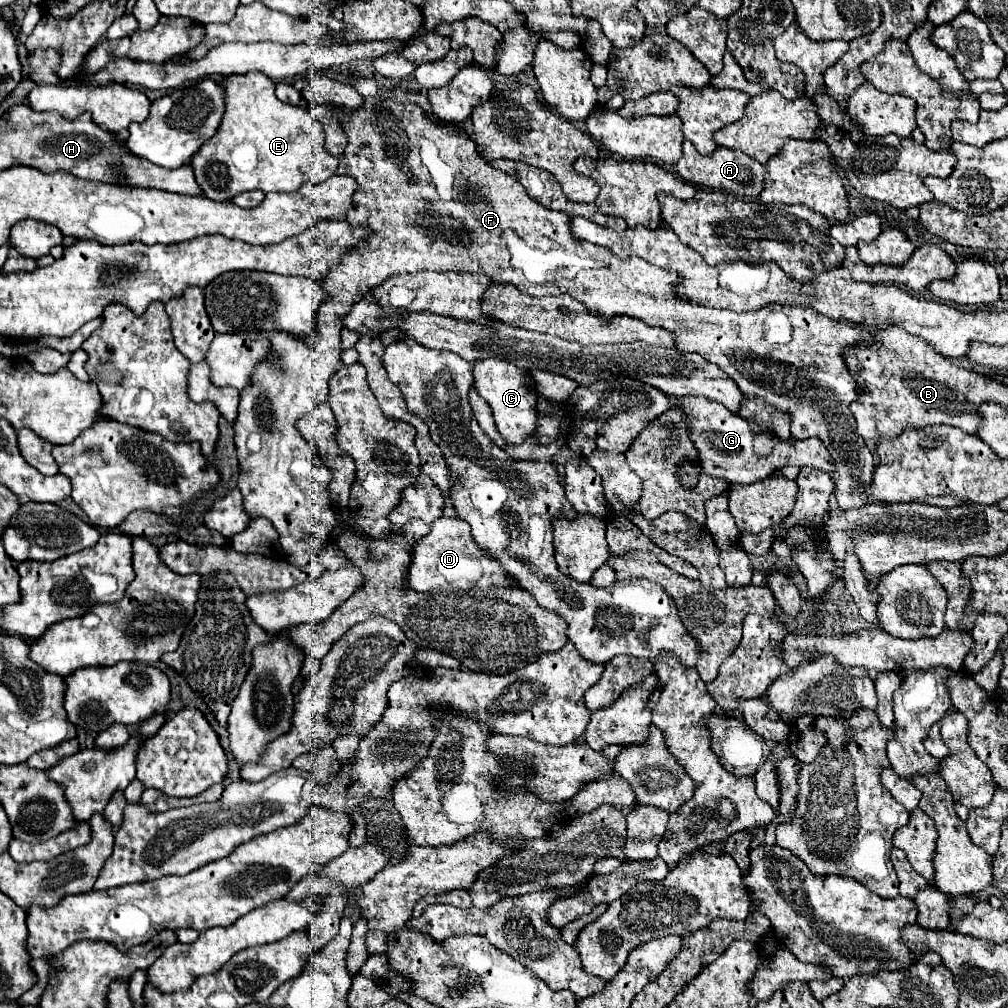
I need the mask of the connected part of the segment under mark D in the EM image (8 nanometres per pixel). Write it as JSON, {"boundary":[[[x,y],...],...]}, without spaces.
{"boundary":[[[437,518],[437,522],[433,522],[431,532],[415,542],[413,560],[407,568],[405,582],[411,590],[417,592],[429,592],[429,590],[453,592],[453,590],[469,590],[475,586],[503,588],[515,584],[515,580],[499,566],[497,560],[489,558],[483,550],[479,550],[469,532],[469,524],[459,518],[455,520]]]}

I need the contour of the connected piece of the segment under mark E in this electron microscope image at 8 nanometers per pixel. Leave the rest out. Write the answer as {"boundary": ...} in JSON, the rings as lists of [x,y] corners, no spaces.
{"boundary":[[[261,72],[237,74],[223,80],[227,90],[225,98],[225,118],[213,138],[201,146],[201,150],[191,158],[195,178],[203,188],[203,194],[215,202],[231,200],[233,196],[247,190],[263,192],[293,192],[305,182],[325,182],[335,174],[337,158],[325,150],[325,132],[321,122],[309,112],[309,108],[291,106],[281,102],[273,92],[273,80]]]}

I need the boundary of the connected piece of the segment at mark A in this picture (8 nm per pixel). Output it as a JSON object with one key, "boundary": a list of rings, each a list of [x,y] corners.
{"boundary":[[[683,142],[683,158],[675,164],[677,174],[689,182],[689,184],[697,184],[697,186],[705,186],[705,188],[713,188],[719,190],[723,194],[733,194],[733,196],[743,196],[749,200],[759,198],[761,190],[763,190],[763,180],[765,180],[765,166],[759,164],[757,160],[749,158],[747,154],[743,154],[741,150],[731,150],[731,148],[717,148],[711,156],[699,156],[695,146],[691,142]]]}

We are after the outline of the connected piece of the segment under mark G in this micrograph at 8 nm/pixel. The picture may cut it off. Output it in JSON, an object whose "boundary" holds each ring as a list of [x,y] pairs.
{"boundary":[[[679,398],[681,408],[691,414],[689,428],[693,430],[693,442],[699,450],[699,458],[703,462],[703,468],[707,474],[715,478],[725,478],[731,484],[753,484],[767,476],[771,476],[775,470],[785,466],[811,466],[823,472],[833,474],[835,462],[829,456],[829,450],[825,448],[819,438],[809,438],[803,442],[797,442],[795,446],[789,442],[777,442],[775,436],[757,424],[747,424],[737,414],[729,414],[725,406],[717,402],[707,402],[707,398]]]}

